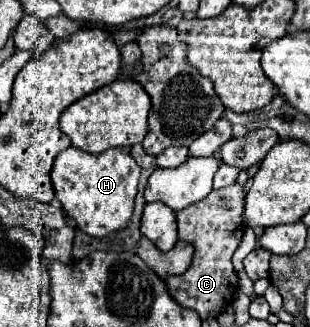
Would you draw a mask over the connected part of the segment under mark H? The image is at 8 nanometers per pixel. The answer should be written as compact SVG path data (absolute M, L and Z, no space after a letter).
M69 146L55 158L51 182L57 200L61 202L67 216L77 222L77 228L89 236L101 238L127 226L133 214L139 174L139 164L121 148L109 148L101 154L87 154L75 146Z

